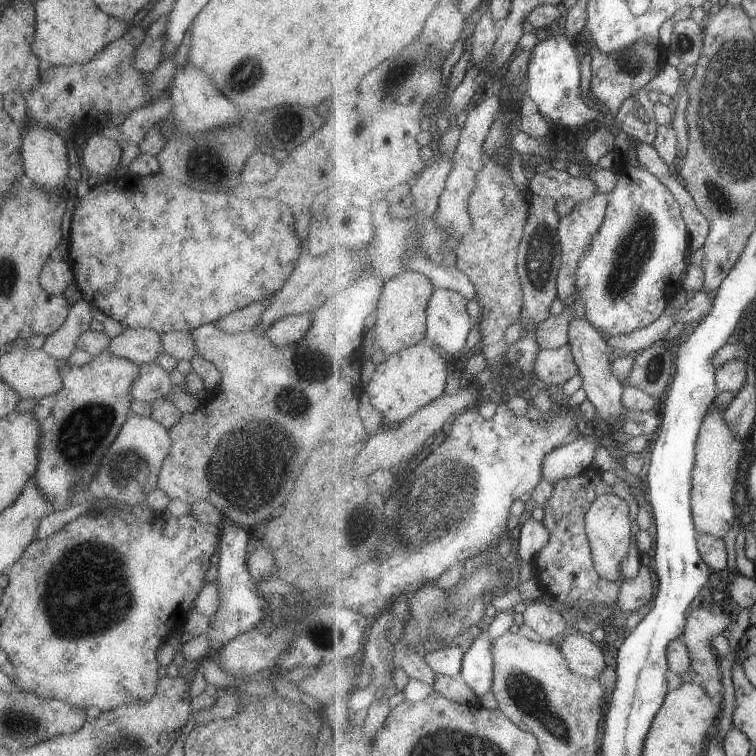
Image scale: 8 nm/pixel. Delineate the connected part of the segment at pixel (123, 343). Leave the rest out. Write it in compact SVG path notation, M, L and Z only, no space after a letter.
M125 329L109 341L105 351L138 365L151 362L163 353L160 334L151 329Z

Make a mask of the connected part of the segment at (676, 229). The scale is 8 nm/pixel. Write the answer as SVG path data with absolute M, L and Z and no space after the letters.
M626 160L621 162L616 161L616 165L613 170L619 174L619 182L617 186L613 188L611 193L608 195L608 207L606 210L606 219L604 223L600 226L600 229L595 233L595 236L592 238L590 250L588 253L579 261L578 268L578 300L581 300L586 306L586 317L589 319L589 322L603 336L621 336L621 334L631 334L643 326L649 326L651 322L655 322L667 308L670 300L673 299L675 294L679 290L683 289L682 276L686 271L686 268L690 265L689 256L691 255L690 250L690 231L686 223L686 219L682 215L682 207L677 200L677 197L655 176L649 169L643 168L640 165L639 168L634 168L626 163Z

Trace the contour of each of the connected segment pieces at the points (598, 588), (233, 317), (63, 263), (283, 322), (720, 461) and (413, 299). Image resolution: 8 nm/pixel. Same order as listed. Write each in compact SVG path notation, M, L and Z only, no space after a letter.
M589 467L580 475L561 479L555 484L554 495L542 504L545 515L542 523L547 527L550 539L545 548L536 556L533 564L535 580L545 592L569 607L583 608L590 613L598 607L613 608L618 600L620 585L607 578L603 578L594 565L591 544L585 532L585 514L591 502L597 500L600 494L615 494L624 498L630 506L630 515L633 521L632 532L639 532L639 524L635 516L639 512L639 504L635 500L635 489L628 479L618 480L614 485L609 484L603 473L594 467Z
M271 294L262 301L251 303L243 308L234 310L225 316L221 316L214 323L218 329L228 333L250 331L260 324L262 312L267 308L273 296L274 294Z
M51 256L42 266L38 281L49 294L63 296L65 288L74 282L73 270L67 260Z
M310 313L281 317L271 323L264 332L274 345L293 345L303 338L310 327Z
M711 404L703 421L695 451L692 490L692 510L698 534L710 534L720 539L731 539L735 530L737 470L745 452L743 441L725 420L726 410L727 407Z
M405 271L399 276L387 280L380 294L376 308L376 322L371 331L371 354L376 351L383 352L390 357L401 350L415 346L419 341L427 339L427 307L434 293L434 283L423 273Z

